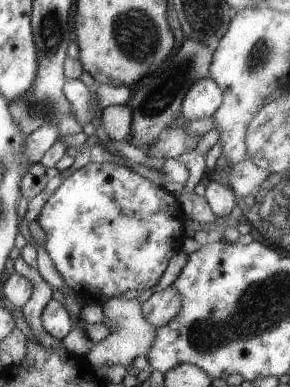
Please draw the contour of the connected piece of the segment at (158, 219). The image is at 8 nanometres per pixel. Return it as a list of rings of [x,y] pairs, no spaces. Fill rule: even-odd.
[[[87,163],[63,179],[42,205],[35,221],[44,231],[44,251],[75,293],[116,298],[128,289],[150,289],[183,240],[183,211],[175,194],[116,163]]]

